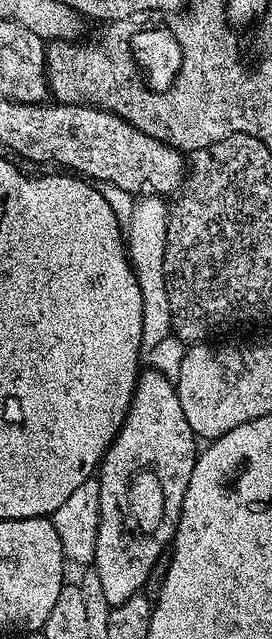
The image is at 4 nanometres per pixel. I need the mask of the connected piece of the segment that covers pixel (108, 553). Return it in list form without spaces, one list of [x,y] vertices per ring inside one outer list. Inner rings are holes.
[[[157,367],[142,368],[125,421],[95,474],[99,525],[93,565],[111,607],[146,588],[144,585],[161,552],[163,557],[172,542],[183,507],[183,495],[187,495],[187,483],[191,471],[195,471],[199,452],[196,443],[191,423],[187,423],[187,415],[183,415],[183,407],[179,404],[176,384]]]

